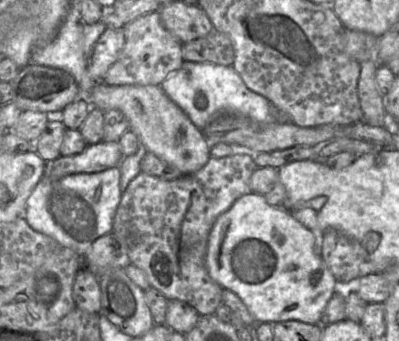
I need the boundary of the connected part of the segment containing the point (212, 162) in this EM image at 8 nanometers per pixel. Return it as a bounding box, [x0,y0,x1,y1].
[113,153,258,315]

